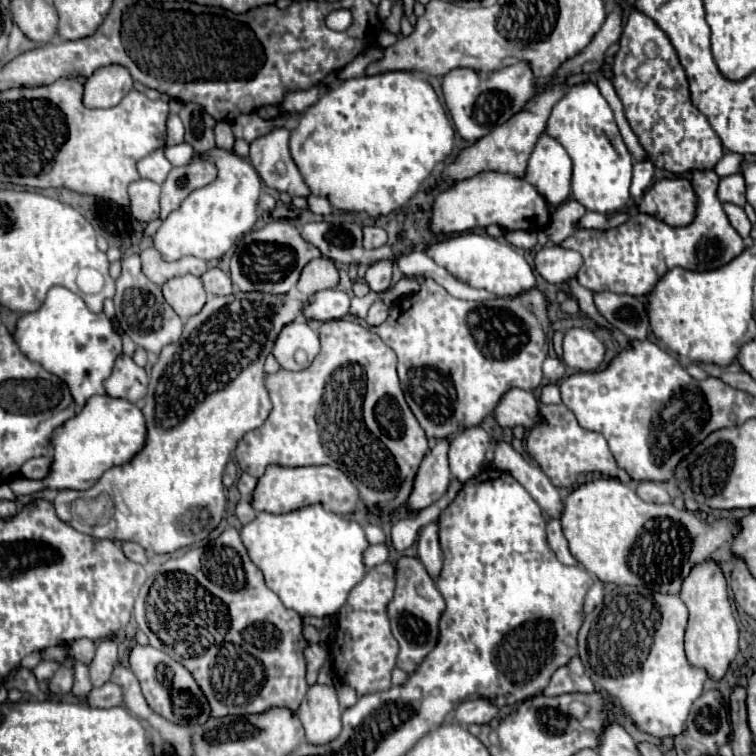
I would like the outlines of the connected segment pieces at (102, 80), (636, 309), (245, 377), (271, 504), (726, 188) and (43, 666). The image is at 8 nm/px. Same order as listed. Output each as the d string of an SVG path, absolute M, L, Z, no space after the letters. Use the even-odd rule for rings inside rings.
M121 65L101 67L83 85L83 105L89 109L113 107L131 89L133 79L129 77L129 71L125 67Z
M603 291L595 295L595 305L605 319L629 339L645 339L649 333L647 303L639 297Z
M241 291L225 297L211 295L205 307L185 323L179 341L167 345L151 369L147 403L143 407L147 419L147 443L143 451L127 465L105 471L99 479L101 483L87 491L59 491L53 501L57 517L81 533L111 541L133 541L145 551L159 555L205 539L223 519L227 499L221 475L237 441L249 429L257 429L271 409L263 373L265 357L271 353L283 325L301 317L301 303L305 305L305 301L293 295ZM93 513L103 513L105 521L93 525Z
M269 465L263 477L257 481L257 489L253 491L253 499L251 499L251 507L255 511L267 511L267 513L291 513L315 503L321 503L325 509L339 515L351 513L359 503L357 487L349 481L345 473L329 465L321 465L321 467Z
M729 175L723 177L717 191L721 201L729 201L735 205L745 205L745 179L741 175Z
M41 661L41 663L33 669L33 673L37 675L39 681L47 681L57 669L59 669L59 663L57 663L57 661Z

